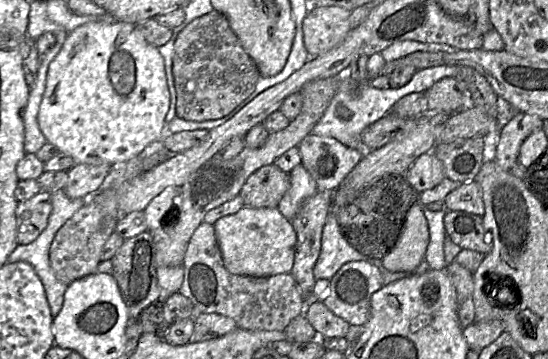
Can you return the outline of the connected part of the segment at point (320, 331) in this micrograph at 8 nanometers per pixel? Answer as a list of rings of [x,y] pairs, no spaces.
[[[322,301],[313,302],[305,318],[317,332],[318,338],[346,337],[349,331],[350,324],[332,313]]]

